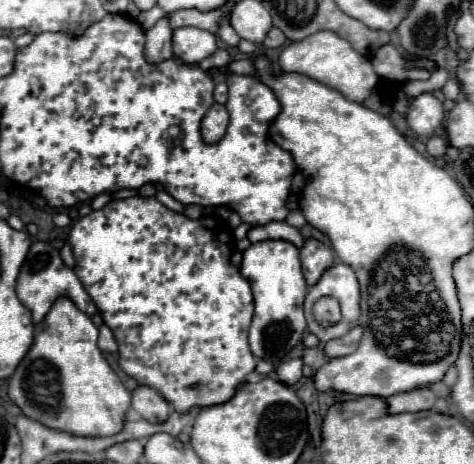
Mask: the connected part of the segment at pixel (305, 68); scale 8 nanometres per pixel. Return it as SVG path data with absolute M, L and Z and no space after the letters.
M316 32L300 42L292 42L282 50L278 66L282 72L304 74L324 86L330 86L352 102L364 102L368 96L376 94L380 86L380 76L374 72L370 60L366 56L360 56L348 44L348 40L336 36L334 32Z

